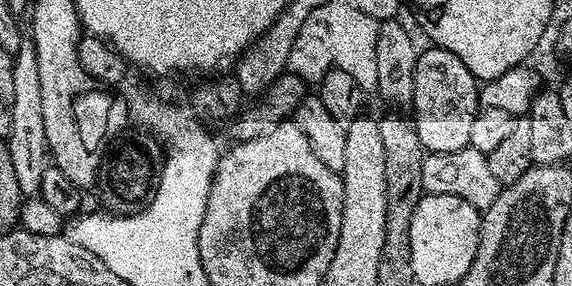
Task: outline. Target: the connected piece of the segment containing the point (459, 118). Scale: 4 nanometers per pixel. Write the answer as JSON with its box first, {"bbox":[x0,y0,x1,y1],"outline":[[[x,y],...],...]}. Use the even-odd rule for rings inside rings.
{"bbox":[412,45,479,153],"outline":[[[433,45],[419,50],[414,77],[414,119],[412,126],[420,137],[420,145],[430,153],[456,153],[470,146],[472,121],[478,112],[479,80],[448,49]]]}

